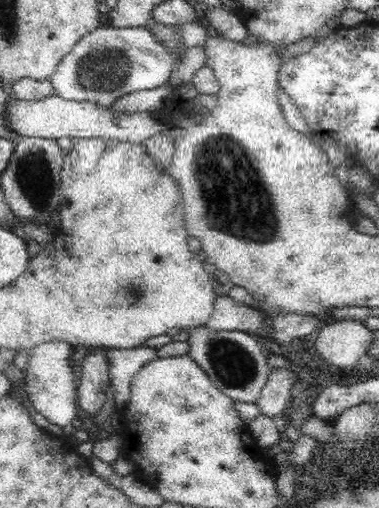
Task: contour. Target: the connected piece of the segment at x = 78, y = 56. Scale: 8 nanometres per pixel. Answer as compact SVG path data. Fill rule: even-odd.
M97 28L79 40L73 50L66 54L50 78L54 93L68 102L89 102L100 108L111 108L119 98L129 96L132 92L151 90L165 85L171 70L175 69L177 61L165 47L159 43L146 28Z

